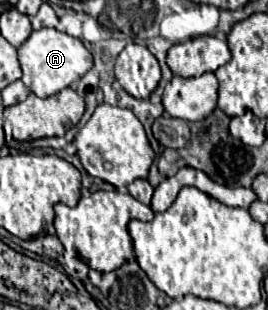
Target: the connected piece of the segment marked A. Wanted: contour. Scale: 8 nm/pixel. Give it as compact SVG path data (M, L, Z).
M57 29L33 31L17 51L19 51L21 69L23 69L21 81L25 83L25 87L29 91L33 91L41 99L51 97L51 95L59 93L61 89L69 87L73 81L83 77L93 65L93 55L83 45L83 41L79 41L77 37L71 37L67 33L61 33Z

